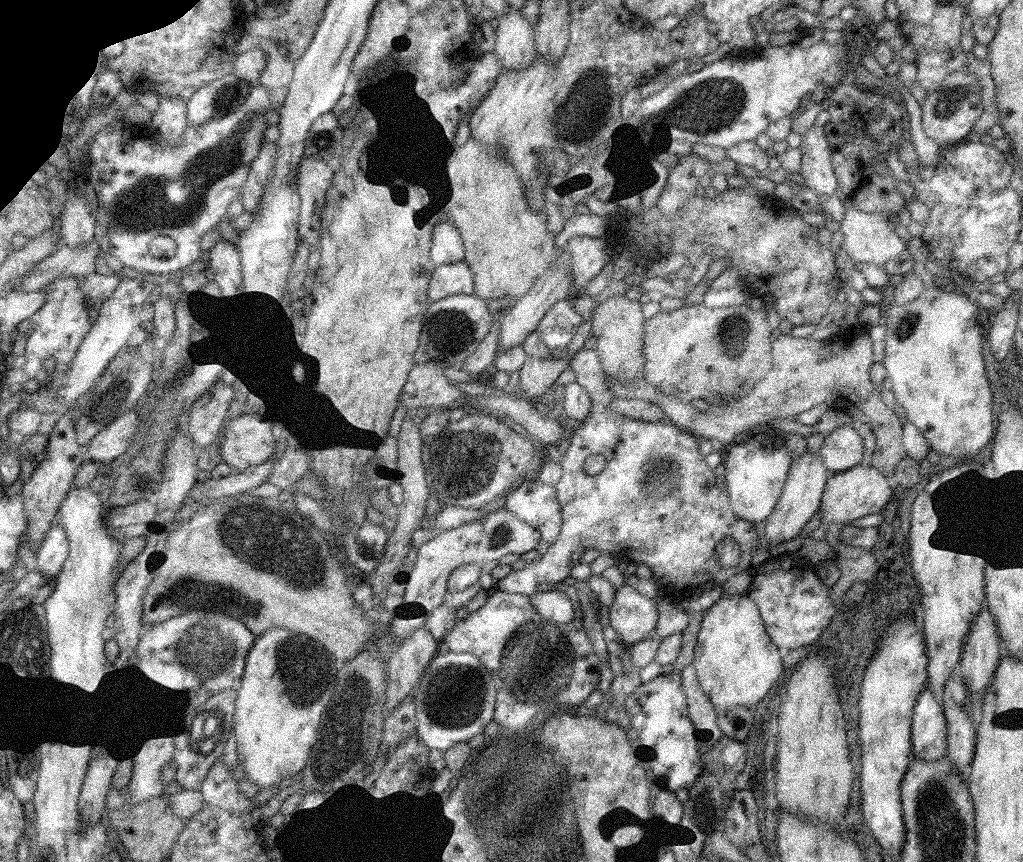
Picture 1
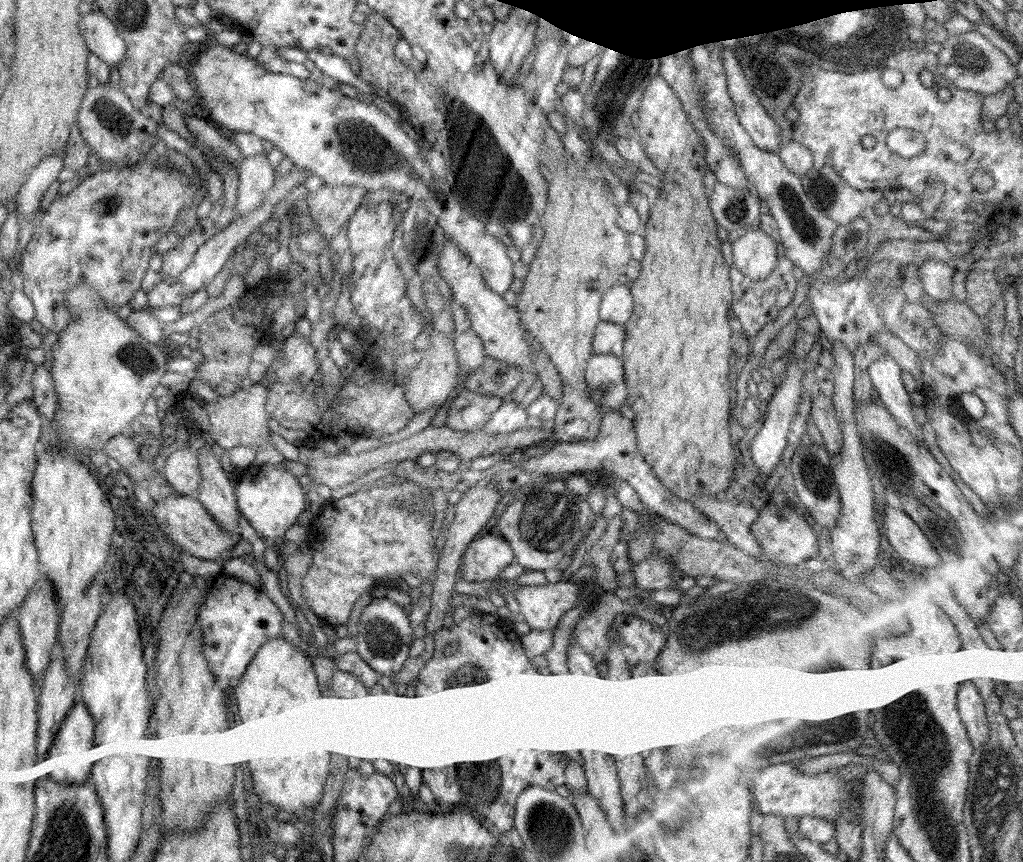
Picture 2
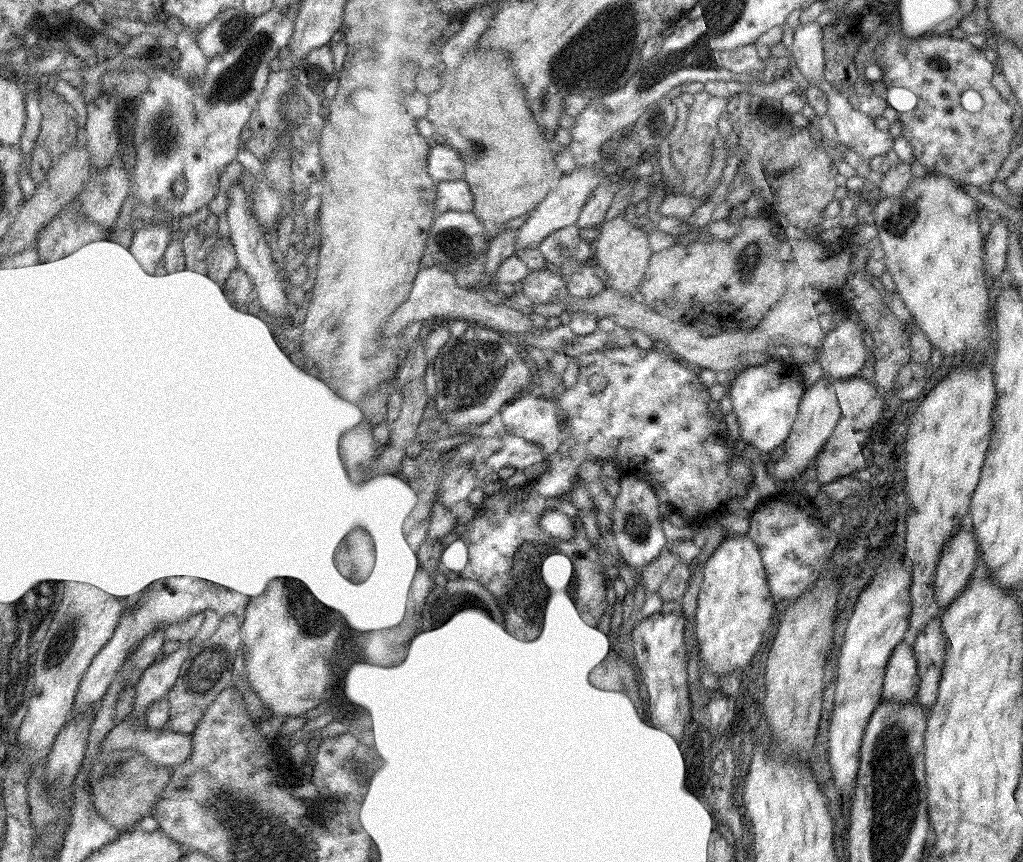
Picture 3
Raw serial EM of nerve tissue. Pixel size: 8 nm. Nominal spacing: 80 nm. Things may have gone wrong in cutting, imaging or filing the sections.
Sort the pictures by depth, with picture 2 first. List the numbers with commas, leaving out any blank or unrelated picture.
2, 3, 1

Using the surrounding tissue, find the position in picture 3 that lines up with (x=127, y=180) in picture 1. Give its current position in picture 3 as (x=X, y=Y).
(x=150, y=101)

